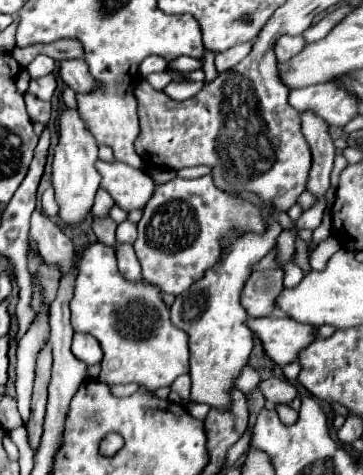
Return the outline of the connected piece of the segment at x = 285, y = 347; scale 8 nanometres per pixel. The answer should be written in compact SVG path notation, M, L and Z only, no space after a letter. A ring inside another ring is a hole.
M283 315L249 319L247 327L261 341L265 355L281 367L295 361L299 351L315 339L309 325L299 325Z

